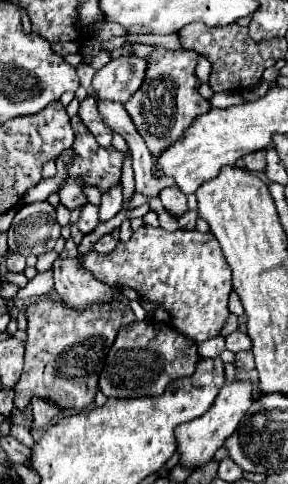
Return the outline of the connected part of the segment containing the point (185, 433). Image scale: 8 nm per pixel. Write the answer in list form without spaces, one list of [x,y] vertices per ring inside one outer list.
[[[233,380],[233,382],[225,382],[225,386],[221,388],[217,400],[213,402],[211,410],[191,422],[179,424],[175,428],[175,436],[179,442],[179,452],[181,452],[181,466],[189,466],[189,468],[199,468],[203,464],[207,464],[209,460],[213,460],[215,452],[225,444],[225,440],[235,432],[235,428],[239,426],[241,418],[245,416],[245,412],[249,410],[249,406],[253,404],[253,386],[251,382],[241,382],[241,380]]]

